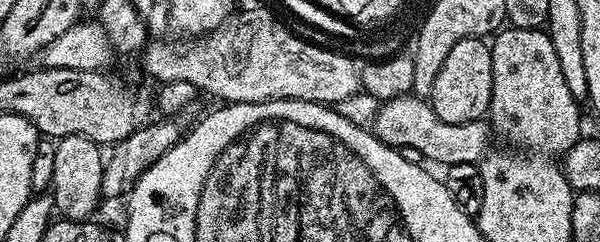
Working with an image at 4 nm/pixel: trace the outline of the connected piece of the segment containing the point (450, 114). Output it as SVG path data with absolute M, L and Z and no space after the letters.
M471 38L459 41L455 48L443 61L435 78L431 105L435 116L439 120L447 120L447 124L467 124L480 122L489 113L491 104L491 68L490 43L480 38Z

